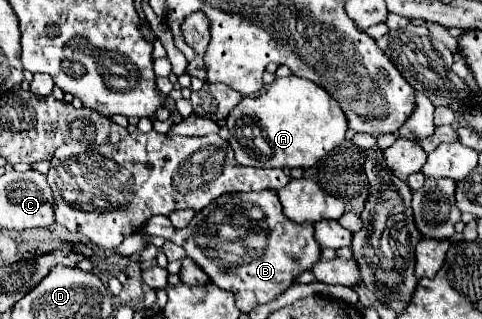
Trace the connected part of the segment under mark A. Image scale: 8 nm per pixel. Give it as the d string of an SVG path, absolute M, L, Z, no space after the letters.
M288 76L276 78L272 84L266 84L258 96L246 96L226 118L226 126L230 130L230 146L236 154L236 160L242 166L254 168L310 168L320 158L324 158L332 148L344 142L344 134L348 130L346 116L336 106L334 98L328 98L328 92L320 90L314 82L304 78Z

